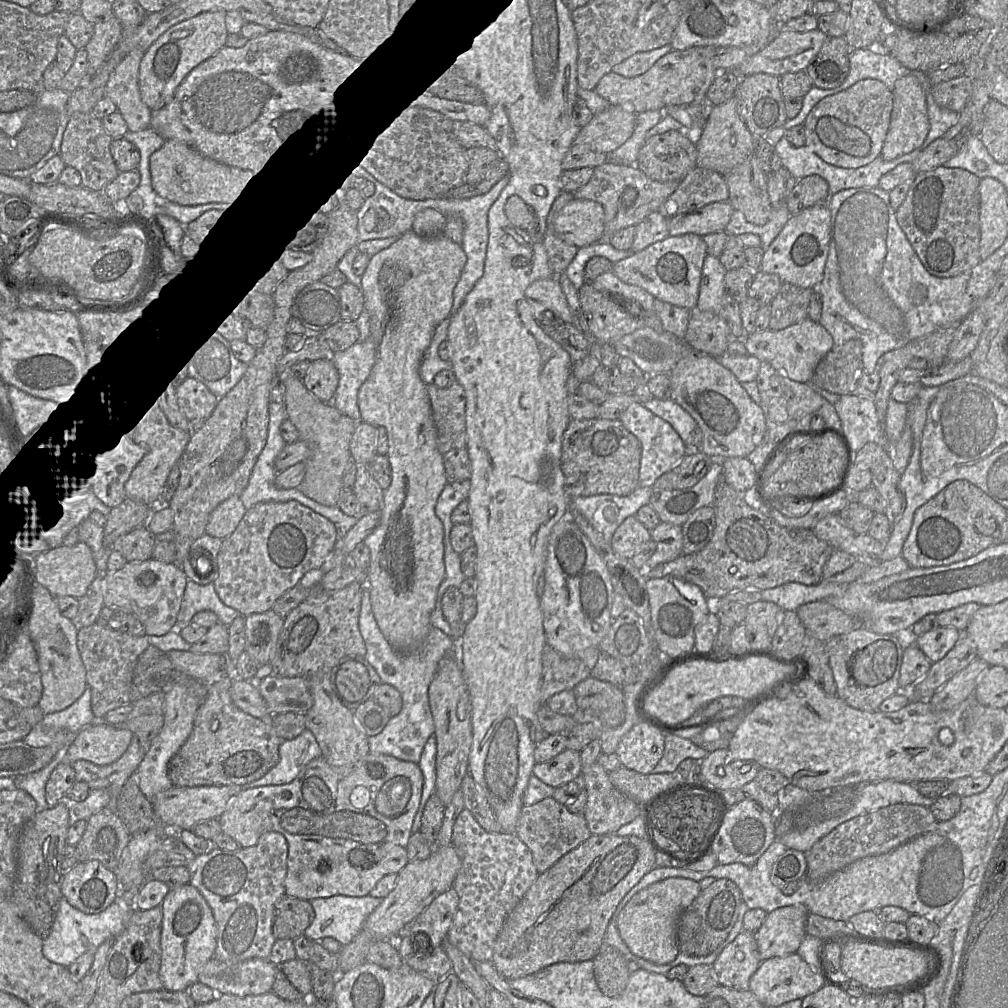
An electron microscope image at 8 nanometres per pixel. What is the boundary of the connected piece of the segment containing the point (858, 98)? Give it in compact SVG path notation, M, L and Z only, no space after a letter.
M863 79L848 89L821 99L805 122L806 146L828 164L859 168L881 157L890 127L893 93L877 79Z

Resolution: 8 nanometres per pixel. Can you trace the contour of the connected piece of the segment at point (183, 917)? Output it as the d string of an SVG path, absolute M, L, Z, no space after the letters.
M190 883L171 889L164 898L161 909L163 912L163 920L159 974L163 983L163 990L188 991L192 984L198 982L197 979L200 968L214 957L218 934L214 915L205 898Z

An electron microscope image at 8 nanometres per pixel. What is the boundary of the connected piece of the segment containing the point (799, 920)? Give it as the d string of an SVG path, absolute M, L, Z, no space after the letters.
M801 903L768 913L761 927L754 933L762 961L797 953L807 935L809 914L808 908Z

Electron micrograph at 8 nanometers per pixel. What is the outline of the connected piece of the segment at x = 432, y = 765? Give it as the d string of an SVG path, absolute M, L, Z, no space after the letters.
M433 734L428 738L427 742L425 743L420 761L418 762L418 765L423 773L423 787L420 805L414 818L411 829L412 833L419 831L425 805L430 796L433 793L435 793L436 752L437 752L436 736L435 734Z

